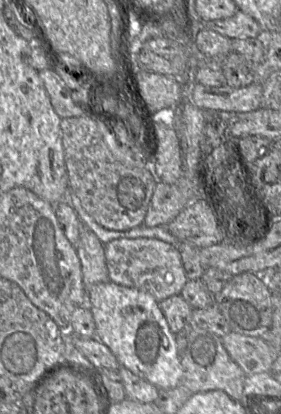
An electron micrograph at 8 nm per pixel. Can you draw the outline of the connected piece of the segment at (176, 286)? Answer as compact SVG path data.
M118 238L104 244L109 280L151 294L158 303L181 293L188 281L176 246L155 238Z

